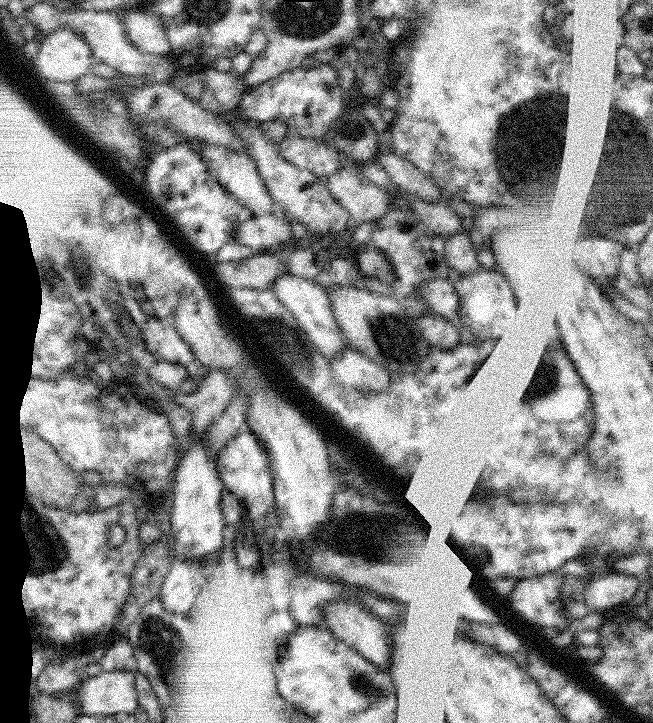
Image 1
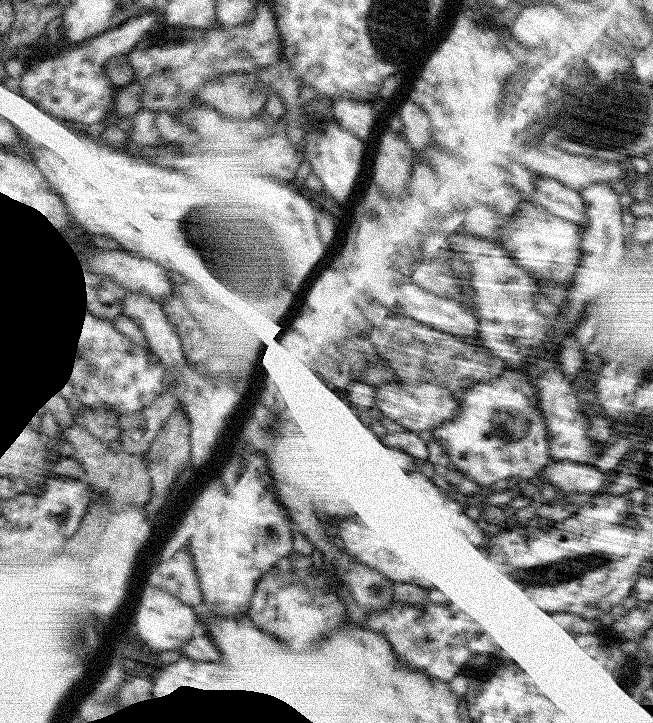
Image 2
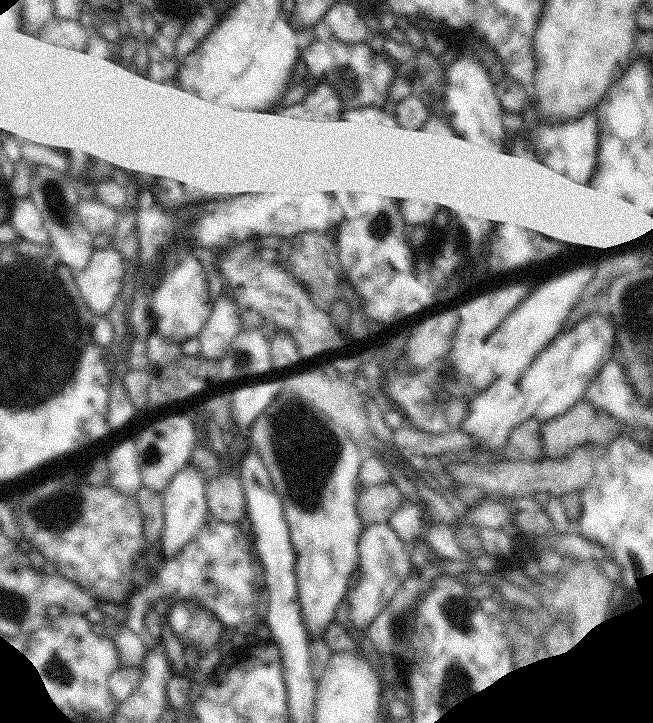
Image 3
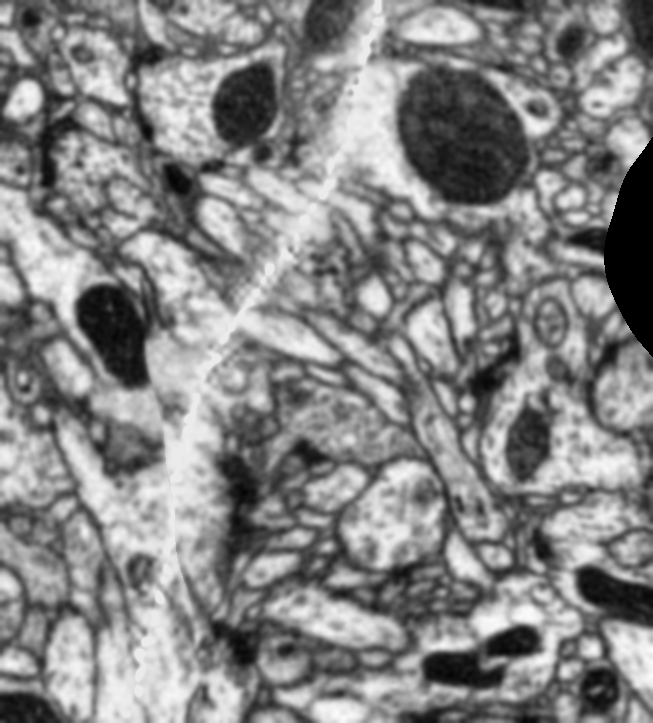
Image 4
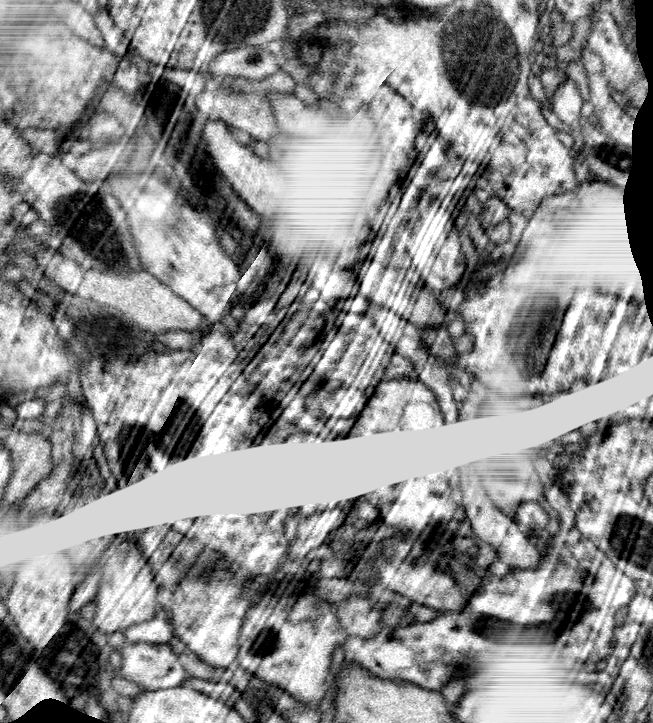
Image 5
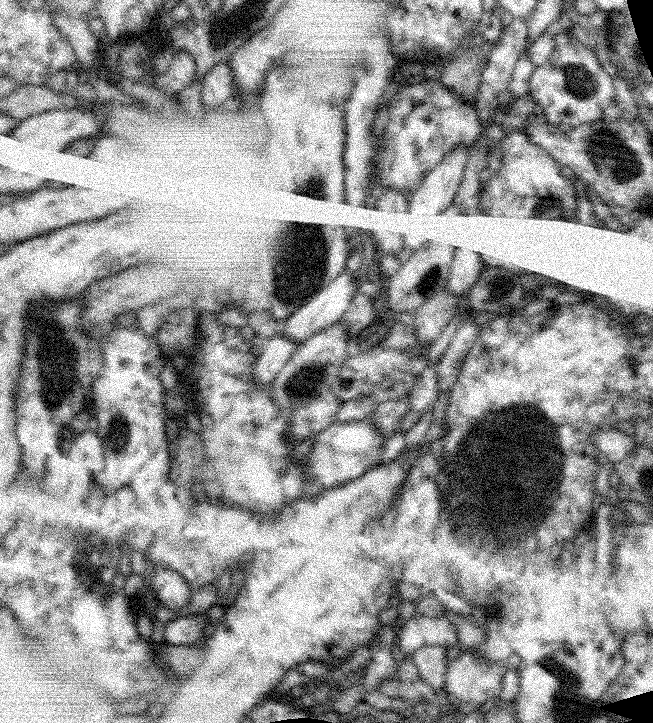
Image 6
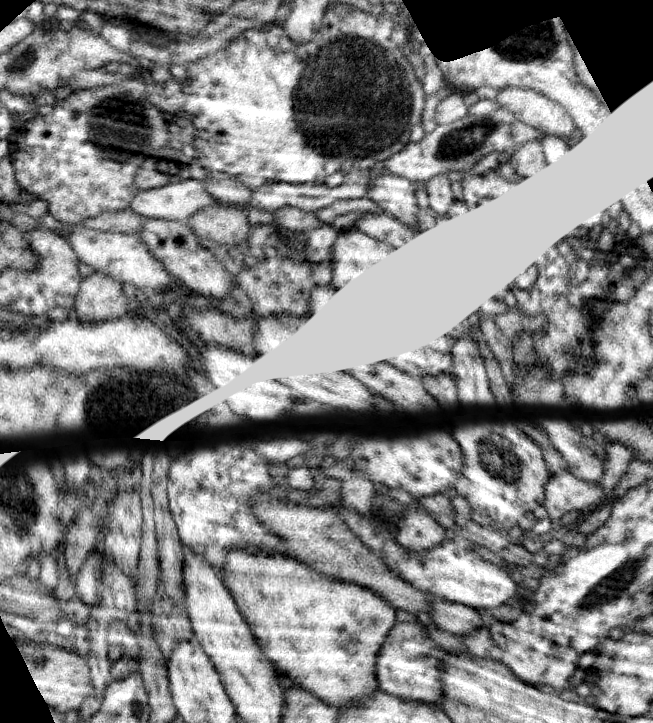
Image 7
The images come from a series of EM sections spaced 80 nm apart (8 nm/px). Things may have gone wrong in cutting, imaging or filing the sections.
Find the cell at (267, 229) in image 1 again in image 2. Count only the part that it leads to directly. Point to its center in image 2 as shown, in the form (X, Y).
(275, 158)

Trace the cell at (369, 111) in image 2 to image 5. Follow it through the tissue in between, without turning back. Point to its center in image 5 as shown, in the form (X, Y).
(253, 113)

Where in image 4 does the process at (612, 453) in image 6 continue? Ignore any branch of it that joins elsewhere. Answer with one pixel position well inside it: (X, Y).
(441, 25)

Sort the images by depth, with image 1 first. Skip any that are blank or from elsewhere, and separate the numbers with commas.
1, 6, 3, 7, 2, 4, 5

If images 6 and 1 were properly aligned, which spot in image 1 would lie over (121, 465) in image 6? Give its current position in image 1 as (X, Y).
(505, 564)

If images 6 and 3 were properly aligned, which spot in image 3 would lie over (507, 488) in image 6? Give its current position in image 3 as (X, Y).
(10, 326)

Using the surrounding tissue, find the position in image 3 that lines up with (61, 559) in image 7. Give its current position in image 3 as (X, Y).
(490, 573)

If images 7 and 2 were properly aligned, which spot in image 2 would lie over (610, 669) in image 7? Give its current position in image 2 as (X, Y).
(487, 677)

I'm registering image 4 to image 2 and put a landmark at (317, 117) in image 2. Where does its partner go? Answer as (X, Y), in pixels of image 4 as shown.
(176, 179)

